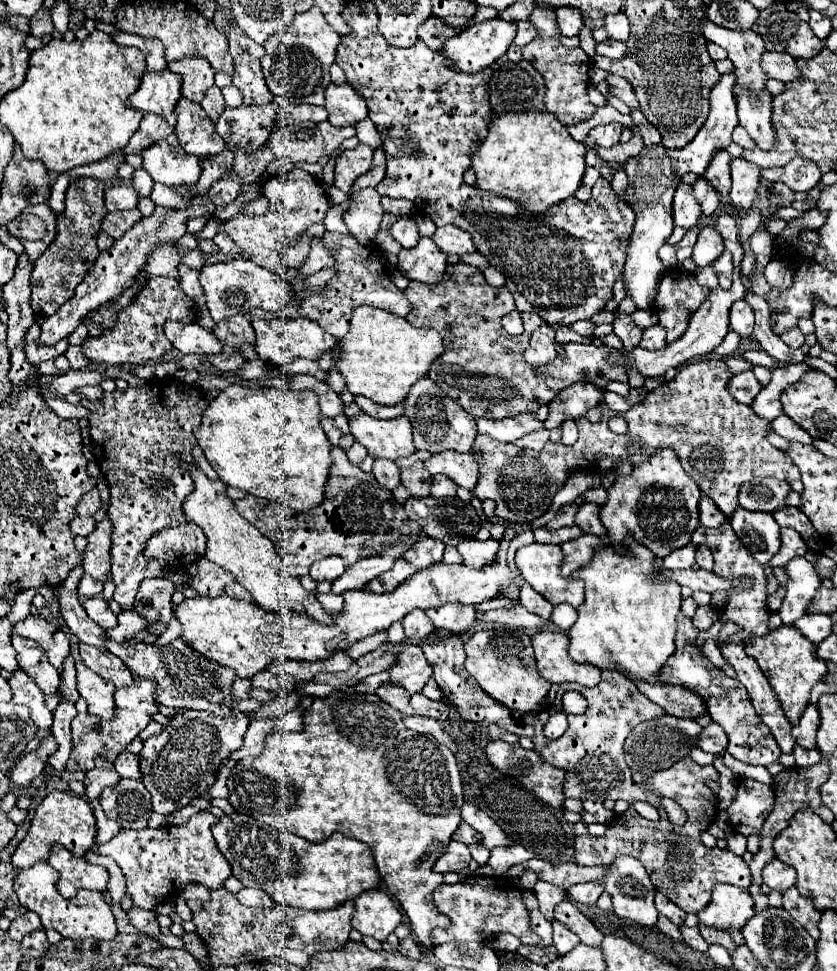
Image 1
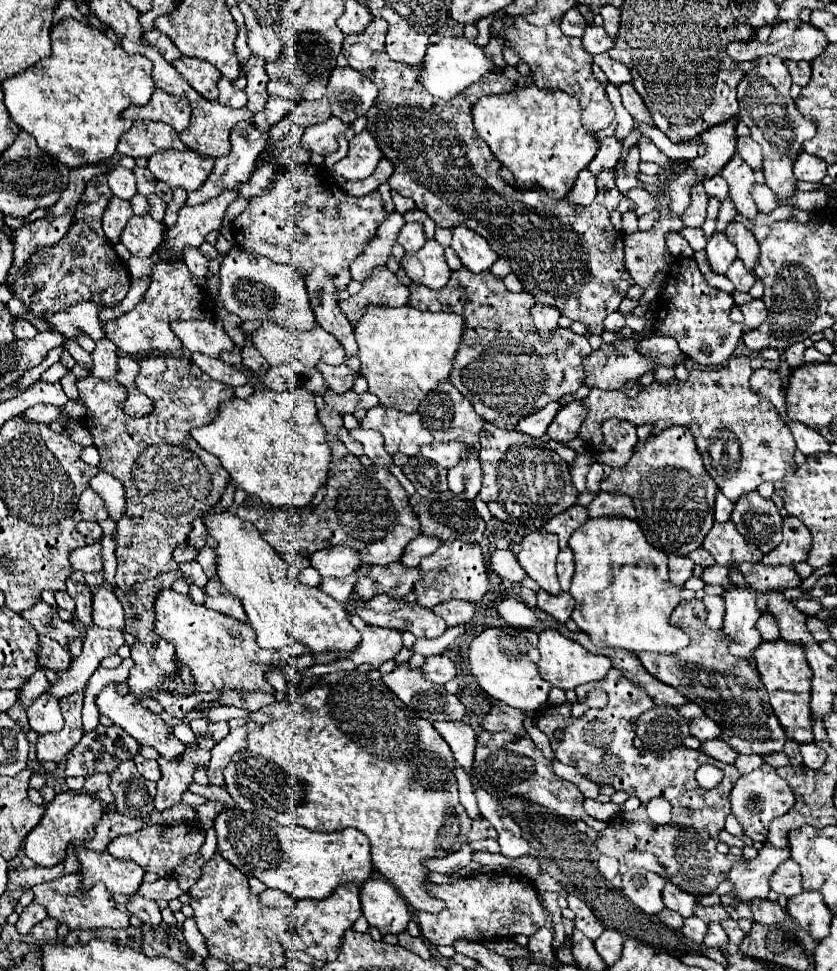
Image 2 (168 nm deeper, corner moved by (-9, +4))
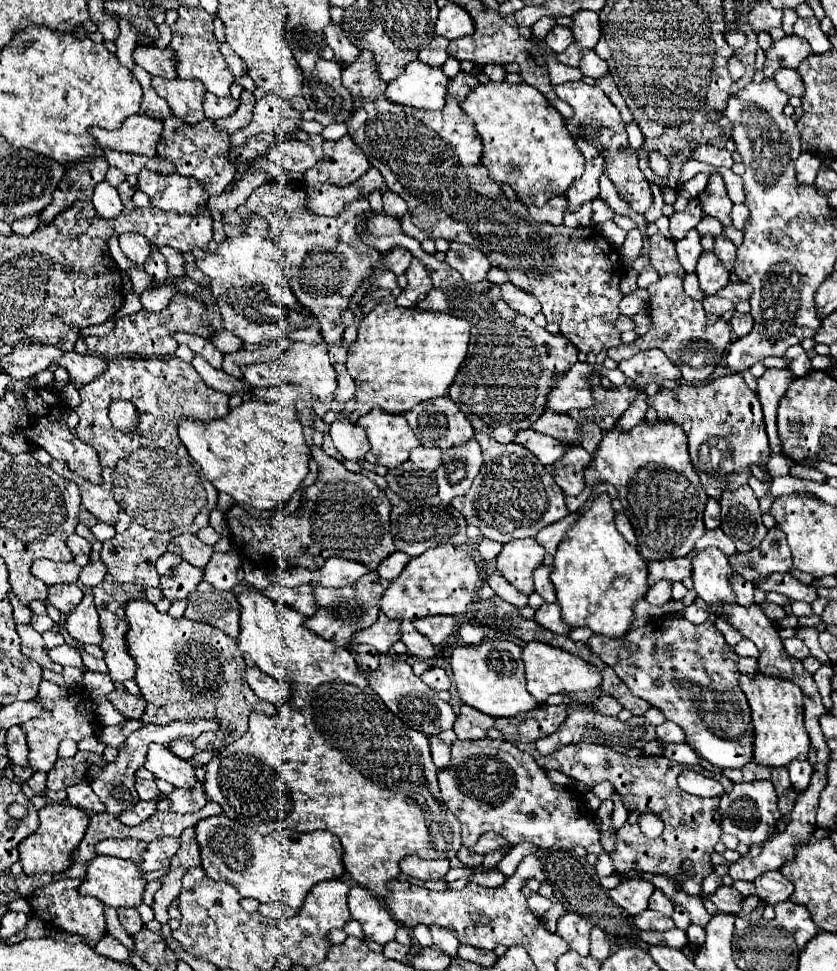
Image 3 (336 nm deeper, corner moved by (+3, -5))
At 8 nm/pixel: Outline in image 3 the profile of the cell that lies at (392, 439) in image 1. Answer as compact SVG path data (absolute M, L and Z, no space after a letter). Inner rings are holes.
M374 408L360 416L356 424L366 430L370 440L370 452L366 456L368 462L396 468L408 460L412 448L420 446L420 440L410 430L406 418L400 414L392 416L380 408Z

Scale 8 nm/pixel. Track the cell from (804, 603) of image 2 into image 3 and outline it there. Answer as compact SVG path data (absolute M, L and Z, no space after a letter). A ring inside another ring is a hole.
M764 602L762 604L762 610L764 610L764 614L770 618L770 620L782 620L782 618L786 618L786 610L782 608L782 606L778 606L778 604L772 604L772 602Z

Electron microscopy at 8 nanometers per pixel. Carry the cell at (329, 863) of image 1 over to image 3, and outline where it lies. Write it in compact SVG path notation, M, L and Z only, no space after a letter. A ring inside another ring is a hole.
M210 816L196 824L196 840L202 850L202 868L210 878L232 884L240 896L256 898L262 904L284 902L298 910L306 894L324 880L342 878L342 844L326 830L296 832L290 828L276 830L268 836L256 834L228 816Z

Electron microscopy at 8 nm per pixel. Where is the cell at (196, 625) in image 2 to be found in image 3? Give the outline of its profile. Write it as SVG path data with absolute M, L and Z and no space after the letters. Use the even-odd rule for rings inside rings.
M148 600L128 602L126 616L130 622L126 642L130 654L138 664L136 684L140 686L140 692L148 702L142 714L144 724L168 724L176 718L220 718L222 730L206 732L194 742L172 744L170 750L176 756L190 758L196 752L222 748L238 740L246 732L250 712L256 711L269 716L276 713L274 705L260 700L246 684L246 662L242 658L242 652L238 650L236 640L228 638L222 630L204 622L162 614ZM228 732L232 732L232 736L228 736Z

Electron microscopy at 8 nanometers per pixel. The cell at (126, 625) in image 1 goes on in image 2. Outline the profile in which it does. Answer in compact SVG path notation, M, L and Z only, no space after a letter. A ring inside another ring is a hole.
M88 627L82 653L72 661L72 665L64 673L58 673L58 679L50 683L50 687L44 693L54 699L64 699L70 697L72 693L84 691L84 685L100 667L100 661L108 655L114 655L122 645L124 645L122 631Z

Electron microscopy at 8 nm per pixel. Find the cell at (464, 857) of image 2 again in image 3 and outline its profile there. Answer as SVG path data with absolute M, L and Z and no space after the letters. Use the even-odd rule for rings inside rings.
M408 856L400 862L400 868L404 874L412 878L442 880L450 870L450 862L448 860L422 860L418 856Z

